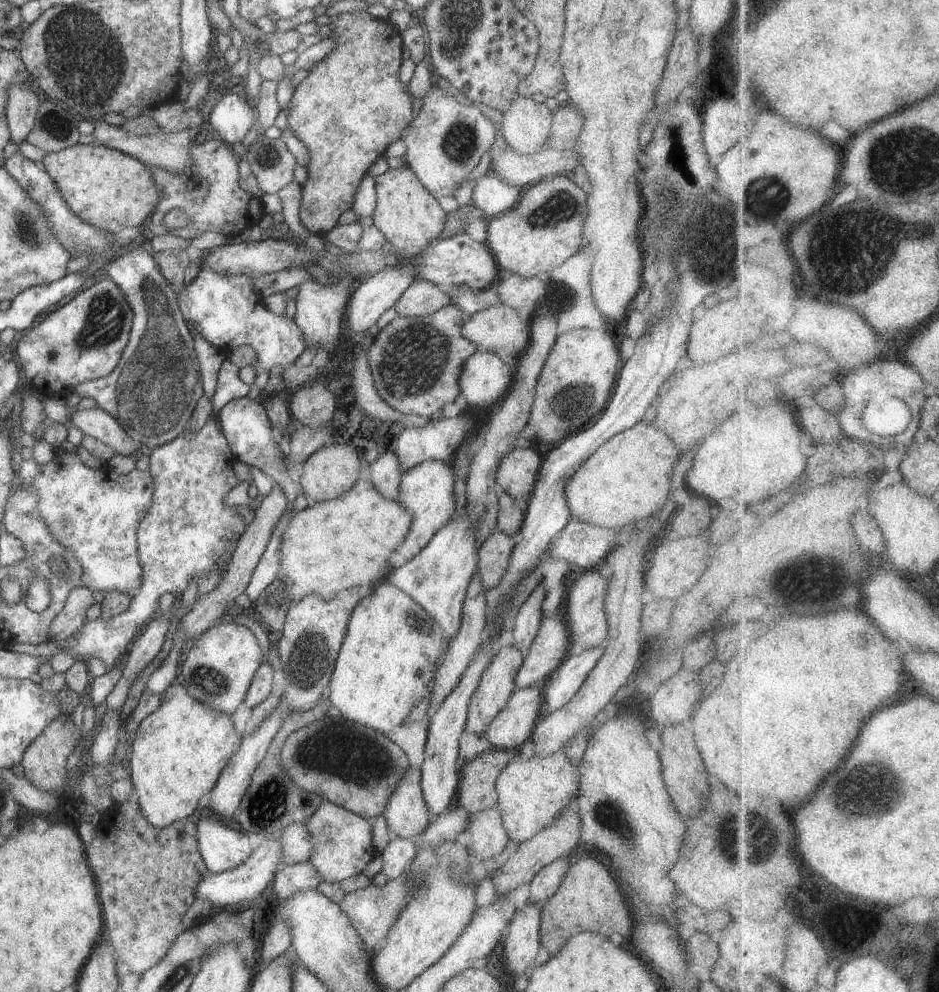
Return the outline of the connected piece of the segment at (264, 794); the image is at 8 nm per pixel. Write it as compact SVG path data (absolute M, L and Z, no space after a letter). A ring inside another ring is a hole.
M320 702L316 707L310 710L294 710L290 712L290 716L284 720L284 724L280 726L280 730L273 736L270 748L266 758L256 766L256 770L252 775L250 786L239 806L238 820L242 829L251 837L258 839L263 836L277 836L284 828L290 824L306 825L308 820L322 802L323 798L316 796L316 794L308 794L298 790L292 780L286 776L282 764L280 764L280 748L284 744L284 740L300 730L300 728L308 726L314 721L314 716L324 716L326 714L326 706L324 702ZM264 802L266 802L266 818L264 818Z

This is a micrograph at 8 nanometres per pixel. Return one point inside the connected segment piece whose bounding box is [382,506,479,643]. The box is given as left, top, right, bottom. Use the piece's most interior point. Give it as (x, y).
(438, 578)

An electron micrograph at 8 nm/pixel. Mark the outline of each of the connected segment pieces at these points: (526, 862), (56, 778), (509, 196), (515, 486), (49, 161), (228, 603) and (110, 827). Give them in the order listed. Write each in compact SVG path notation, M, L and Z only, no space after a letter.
M572 801L568 808L554 818L548 826L541 832L527 840L519 843L519 847L513 852L504 864L492 874L492 884L495 888L494 901L504 896L513 896L517 888L522 884L528 884L531 880L548 864L554 862L557 858L568 855L580 841L580 814L578 814L578 805Z
M71 715L58 716L56 720L52 720L46 730L26 748L24 758L22 758L22 768L24 768L24 776L29 780L38 790L48 792L48 794L64 794L66 779L68 771L66 764L68 756L75 749L81 740L82 735L80 729L74 725Z
M490 171L474 184L471 201L482 210L482 213L497 217L506 210L512 210L512 207L520 202L522 191L518 186L506 184Z
M533 447L515 448L500 460L496 480L504 492L512 498L528 498L534 490L534 484L542 464L540 454Z
M76 143L60 152L45 153L40 166L56 182L68 208L92 226L114 236L135 232L162 200L150 167L138 158L104 145Z
M275 483L273 485L272 492L262 500L260 506L254 512L252 523L246 525L246 532L238 540L236 550L232 553L230 564L227 564L221 573L220 584L214 590L210 590L208 594L204 594L202 598L198 598L192 610L189 610L179 621L185 633L185 642L196 640L199 636L202 636L203 632L210 630L212 626L220 622L224 612L228 612L236 604L236 598L244 593L246 587L250 584L254 569L271 539L273 528L288 508L286 494L279 485Z
M136 798L126 800L120 806L113 804L100 816L96 836L90 846L85 847L85 854L97 884L103 939L112 944L115 958L124 970L141 976L166 956L174 940L186 930L182 918L196 900L196 886L204 876L209 875L209 871L198 850L196 837L184 831L182 821L156 828L146 820Z

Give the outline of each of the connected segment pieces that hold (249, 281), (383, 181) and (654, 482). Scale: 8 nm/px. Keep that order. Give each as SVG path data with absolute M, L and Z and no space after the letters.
M201 269L198 276L180 292L179 309L189 330L202 334L212 346L229 351L242 345L252 346L258 356L256 364L242 367L240 378L250 386L258 368L290 367L306 350L306 338L294 319L282 318L264 306L263 297L254 290L252 275L229 275Z
M406 164L389 168L384 174L375 177L375 184L377 203L372 214L373 225L382 232L387 242L398 250L419 252L442 234L448 211L439 205Z
M638 421L632 428L604 442L566 482L566 502L573 518L600 527L621 529L660 512L670 488L670 474L678 450L652 423Z

